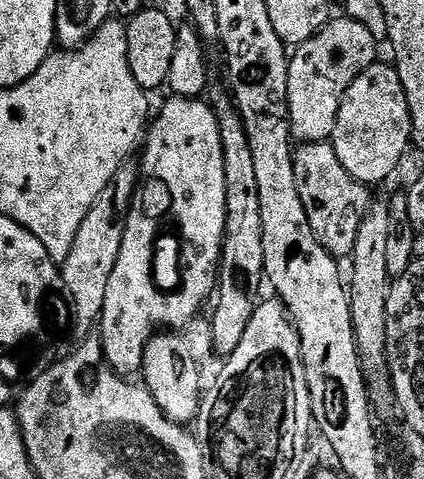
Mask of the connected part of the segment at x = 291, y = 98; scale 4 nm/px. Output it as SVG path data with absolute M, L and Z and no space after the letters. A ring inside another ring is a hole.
M333 19L312 36L312 40L295 46L288 63L288 124L297 142L328 141L332 136L340 100L346 83L358 79L372 65L377 64L378 42L362 23L351 19ZM324 41L324 50L316 45ZM296 53L296 54L295 54ZM324 77L324 81L316 81Z

